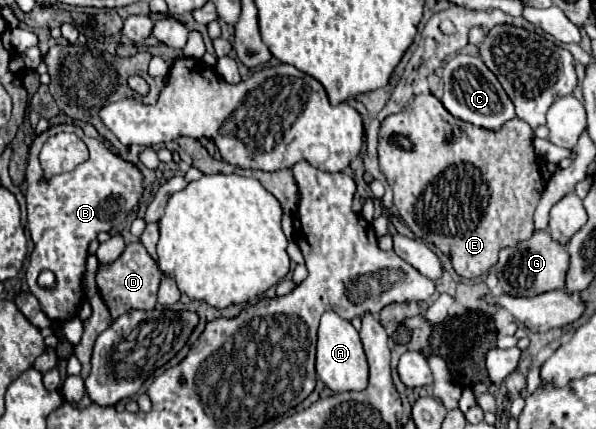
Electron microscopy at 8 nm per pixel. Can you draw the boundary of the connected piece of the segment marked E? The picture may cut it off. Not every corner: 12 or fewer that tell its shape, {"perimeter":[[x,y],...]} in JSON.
{"perimeter":[[419,94],[383,120],[399,216],[483,278],[531,238],[533,130]]}

